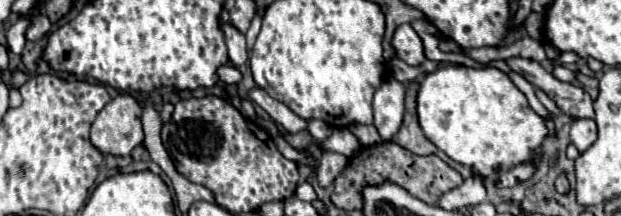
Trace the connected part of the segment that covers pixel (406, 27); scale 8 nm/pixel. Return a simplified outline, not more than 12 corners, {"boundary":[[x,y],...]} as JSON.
{"boundary":[[401,24],[393,36],[397,56],[409,66],[425,60],[421,38],[411,24]]}

